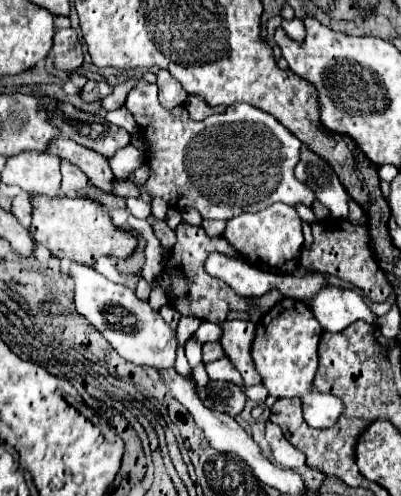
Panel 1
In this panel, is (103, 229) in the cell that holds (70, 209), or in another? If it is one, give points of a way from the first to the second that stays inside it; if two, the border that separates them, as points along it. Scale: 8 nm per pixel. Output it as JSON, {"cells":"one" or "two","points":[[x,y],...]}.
{"cells":"one","points":[[85,227]]}

